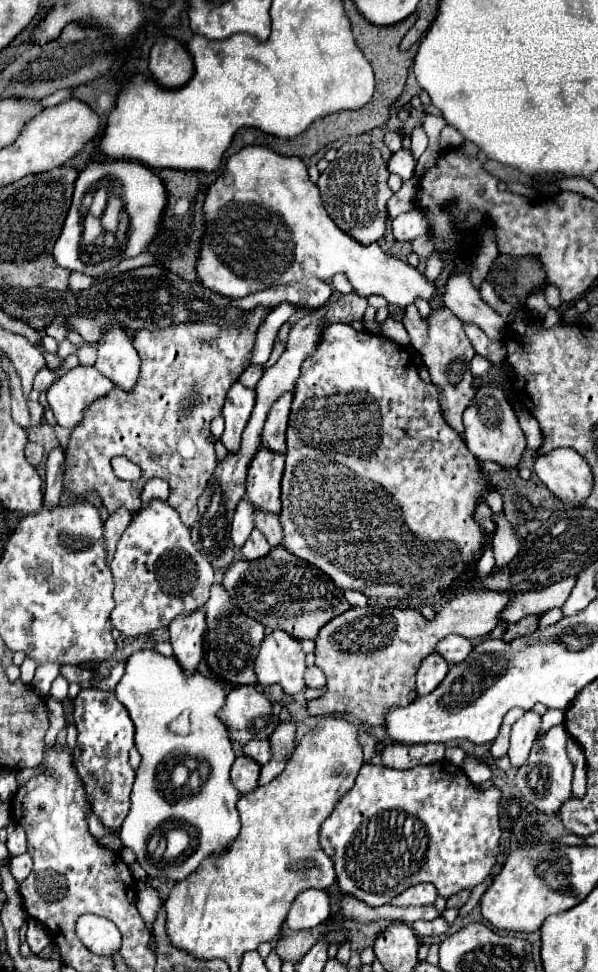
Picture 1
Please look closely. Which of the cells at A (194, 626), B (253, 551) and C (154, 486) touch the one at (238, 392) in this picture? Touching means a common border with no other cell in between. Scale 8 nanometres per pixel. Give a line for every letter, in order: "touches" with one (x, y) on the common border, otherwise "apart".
A: apart
B: apart
C: apart

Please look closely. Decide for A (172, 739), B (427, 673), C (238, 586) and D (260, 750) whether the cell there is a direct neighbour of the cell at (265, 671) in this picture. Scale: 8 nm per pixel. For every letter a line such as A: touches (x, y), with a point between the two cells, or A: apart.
A: apart
B: apart
C: touches (288, 634)
D: apart

